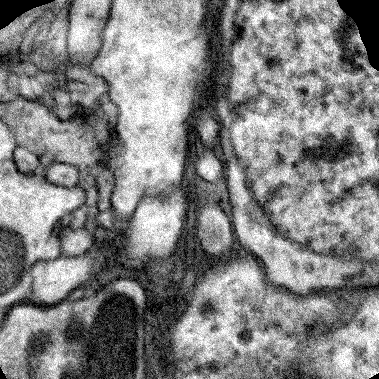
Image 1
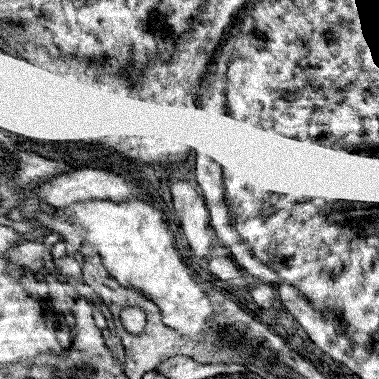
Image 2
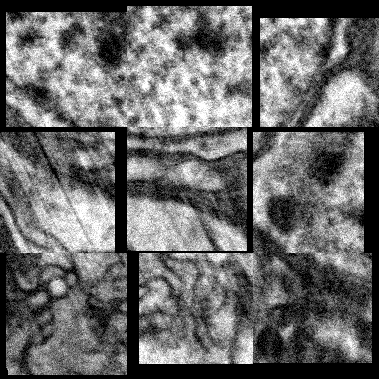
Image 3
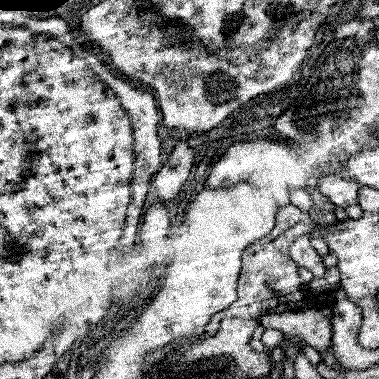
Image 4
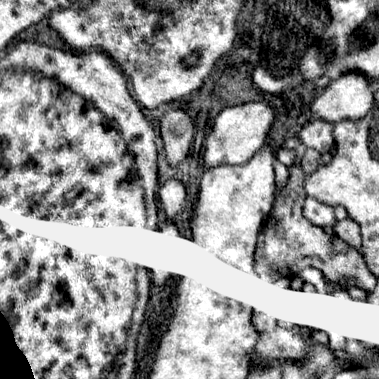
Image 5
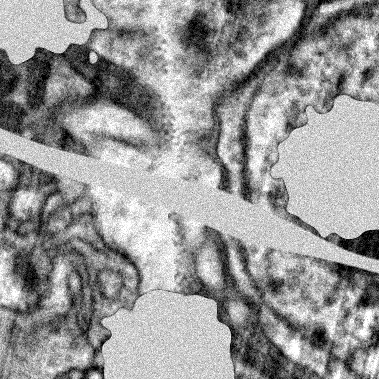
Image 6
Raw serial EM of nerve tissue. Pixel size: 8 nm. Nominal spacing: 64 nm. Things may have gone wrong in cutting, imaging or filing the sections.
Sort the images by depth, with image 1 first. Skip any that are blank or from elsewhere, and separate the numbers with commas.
1, 5, 4, 3, 6, 2

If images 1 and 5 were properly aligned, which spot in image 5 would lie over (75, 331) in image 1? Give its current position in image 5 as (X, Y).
(328, 44)

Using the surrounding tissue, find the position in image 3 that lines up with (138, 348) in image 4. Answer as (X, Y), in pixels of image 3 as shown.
(5, 167)

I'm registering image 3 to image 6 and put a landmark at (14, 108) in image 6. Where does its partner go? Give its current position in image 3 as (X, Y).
(274, 336)

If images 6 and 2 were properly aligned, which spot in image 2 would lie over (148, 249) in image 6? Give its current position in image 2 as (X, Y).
(160, 285)

